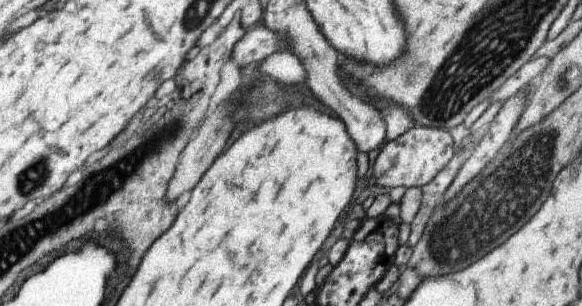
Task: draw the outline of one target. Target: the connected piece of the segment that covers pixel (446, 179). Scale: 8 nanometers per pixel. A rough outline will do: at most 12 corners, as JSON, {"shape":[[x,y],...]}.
{"shape":[[459,151],[422,189],[422,204],[409,225],[407,247],[414,248],[457,175]]}

